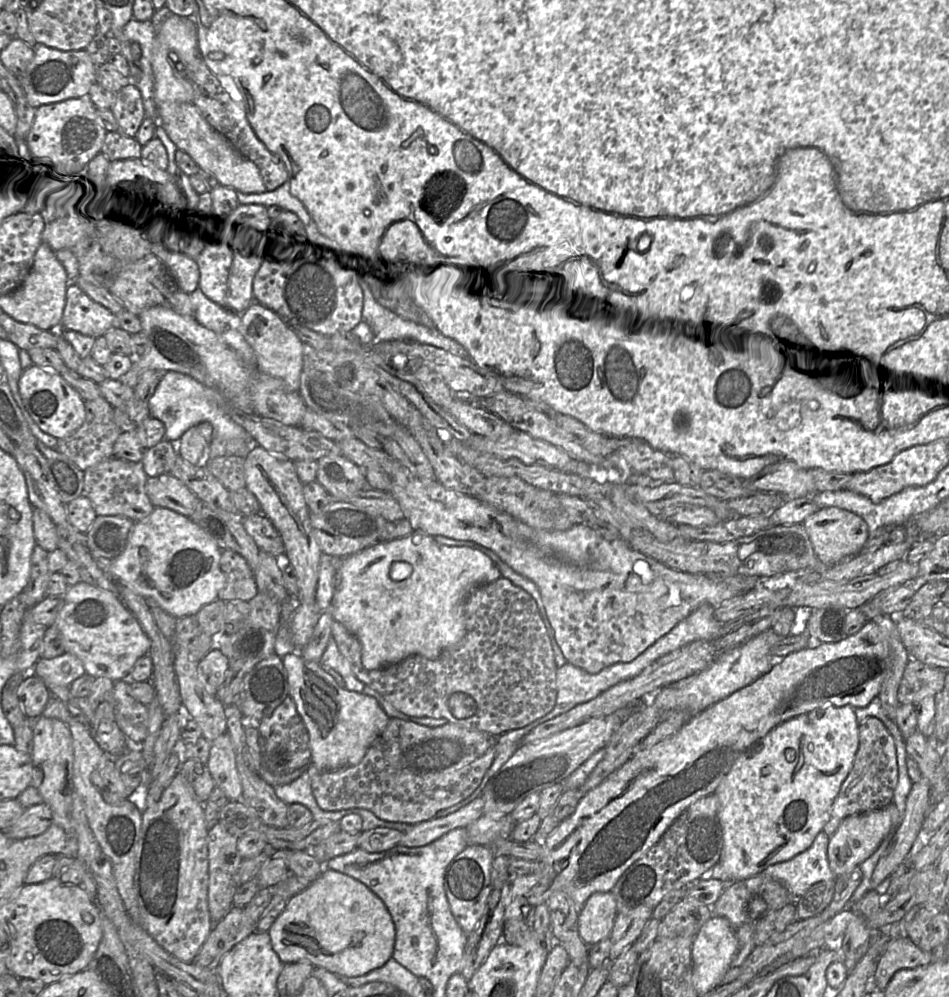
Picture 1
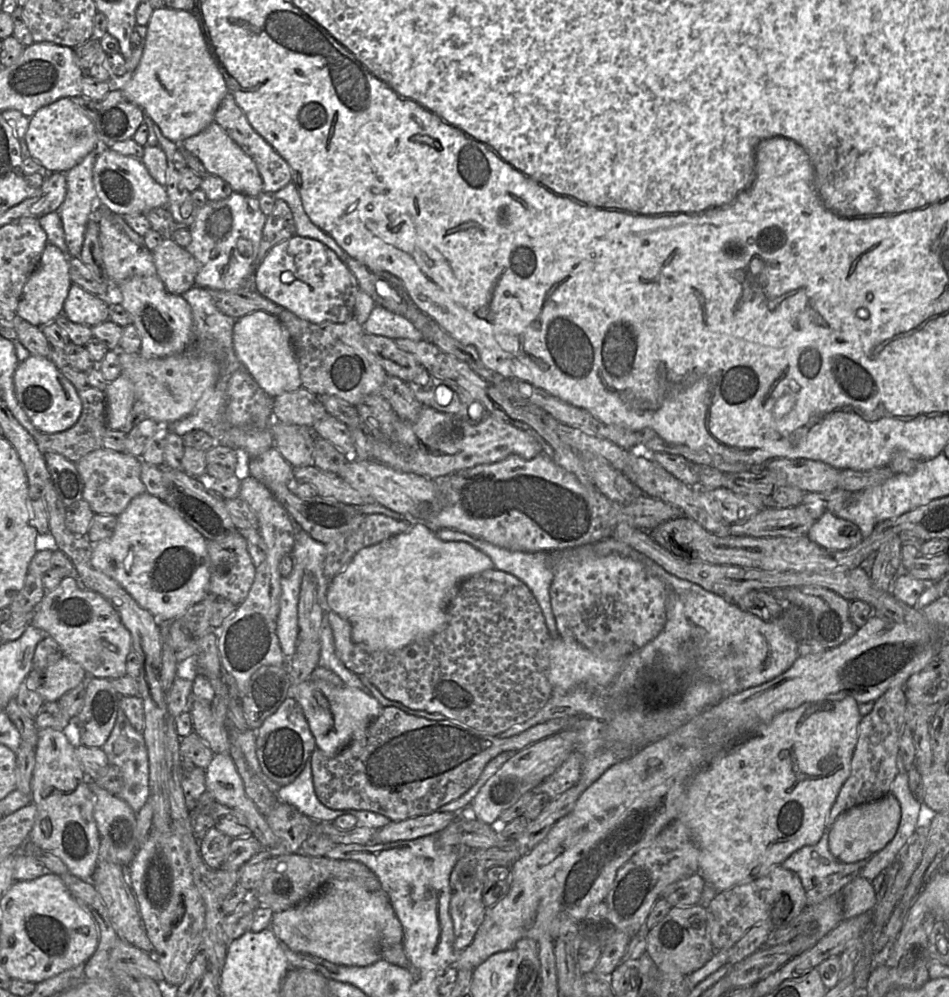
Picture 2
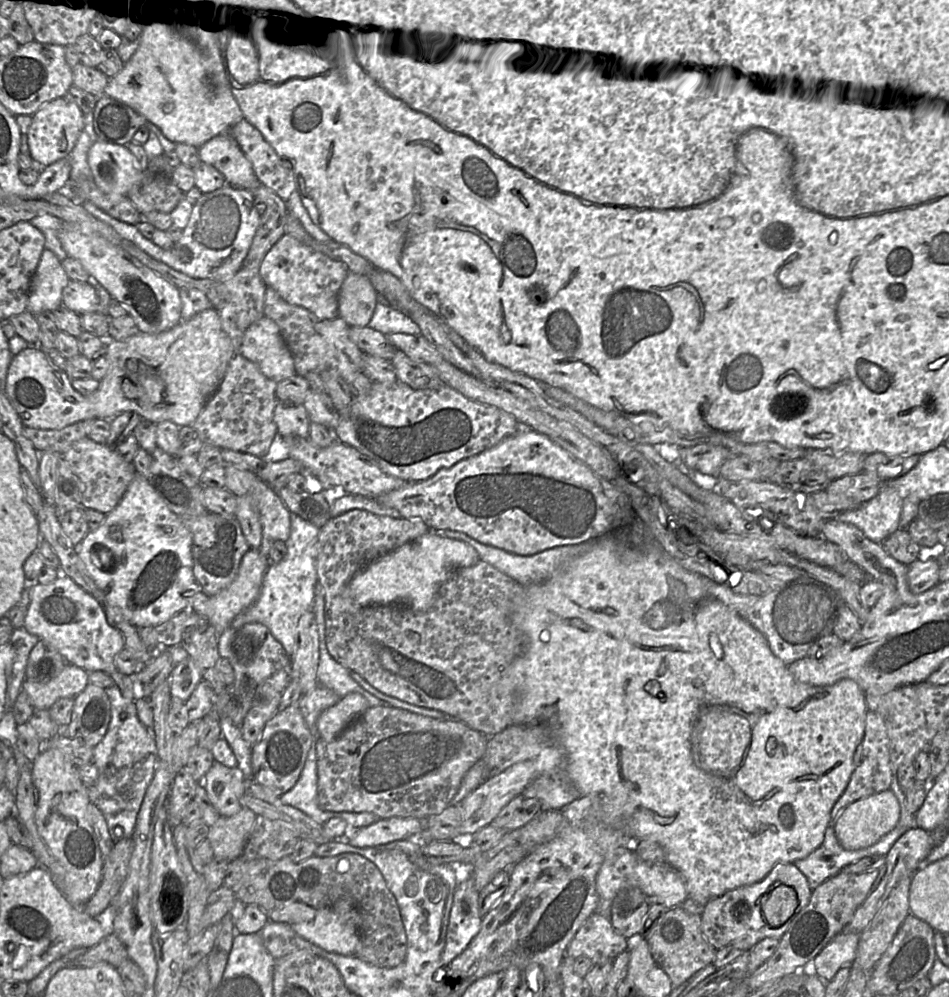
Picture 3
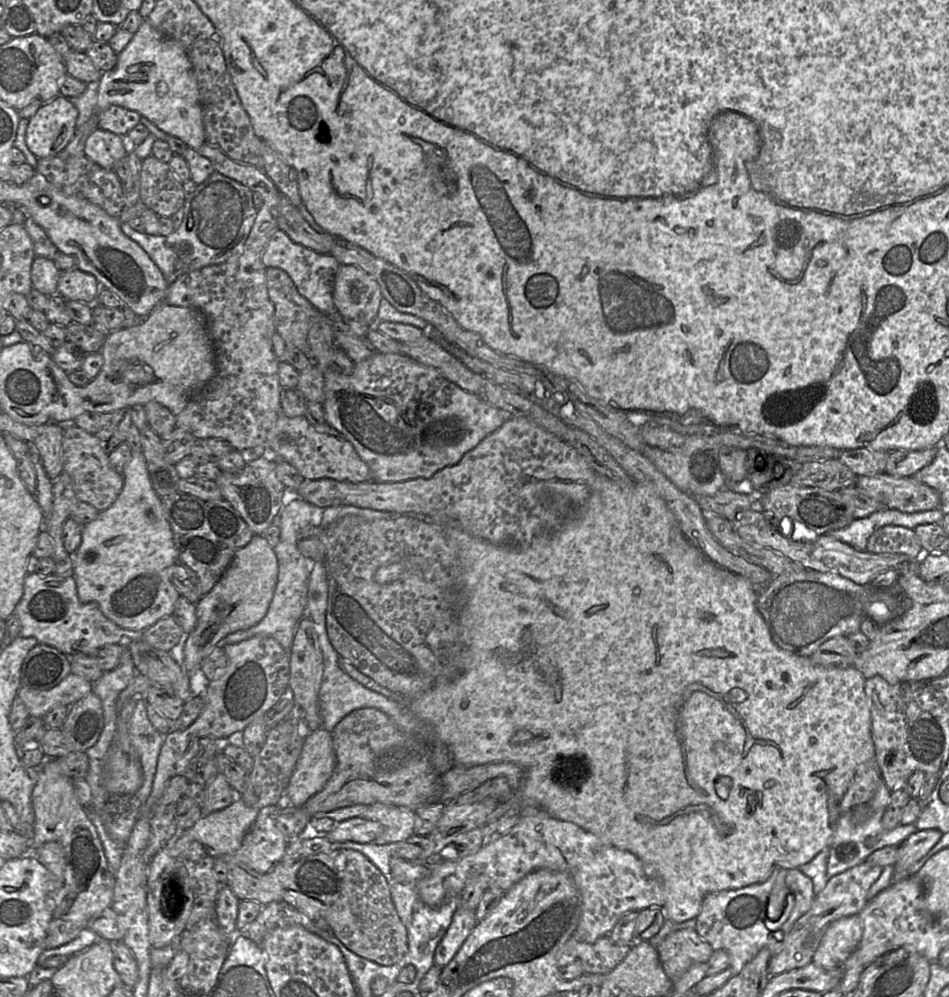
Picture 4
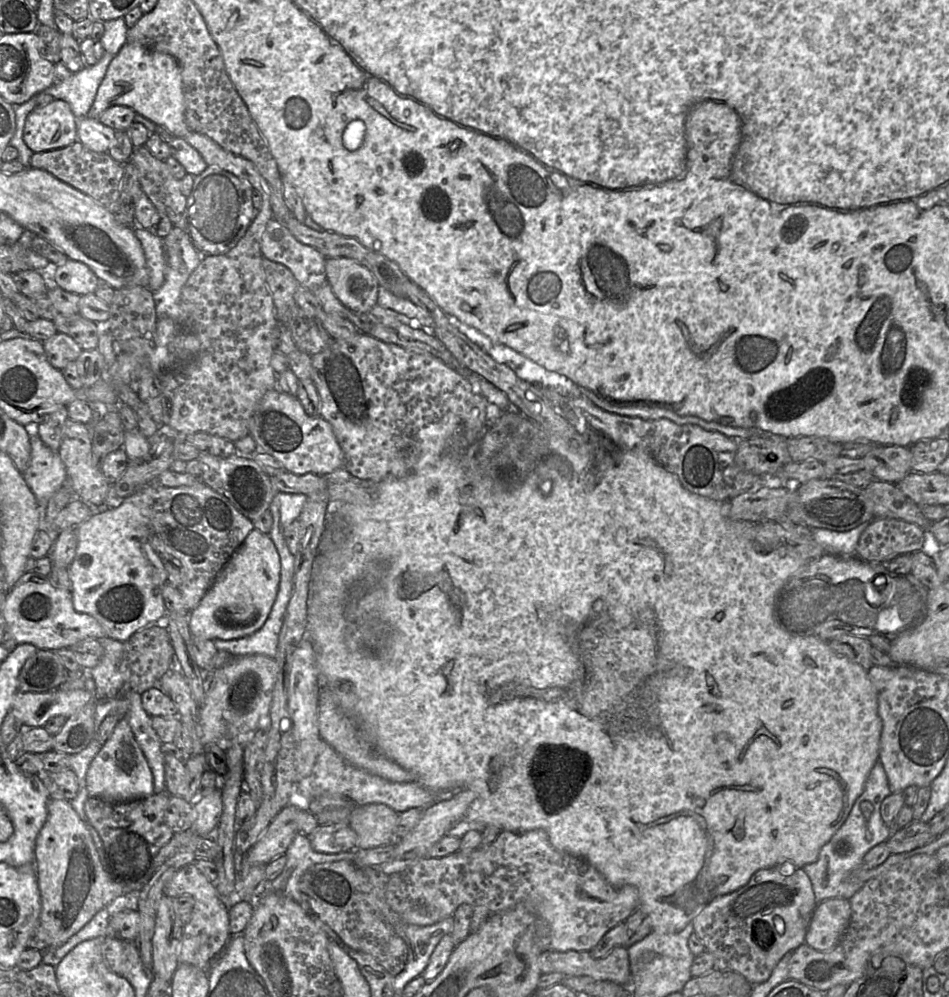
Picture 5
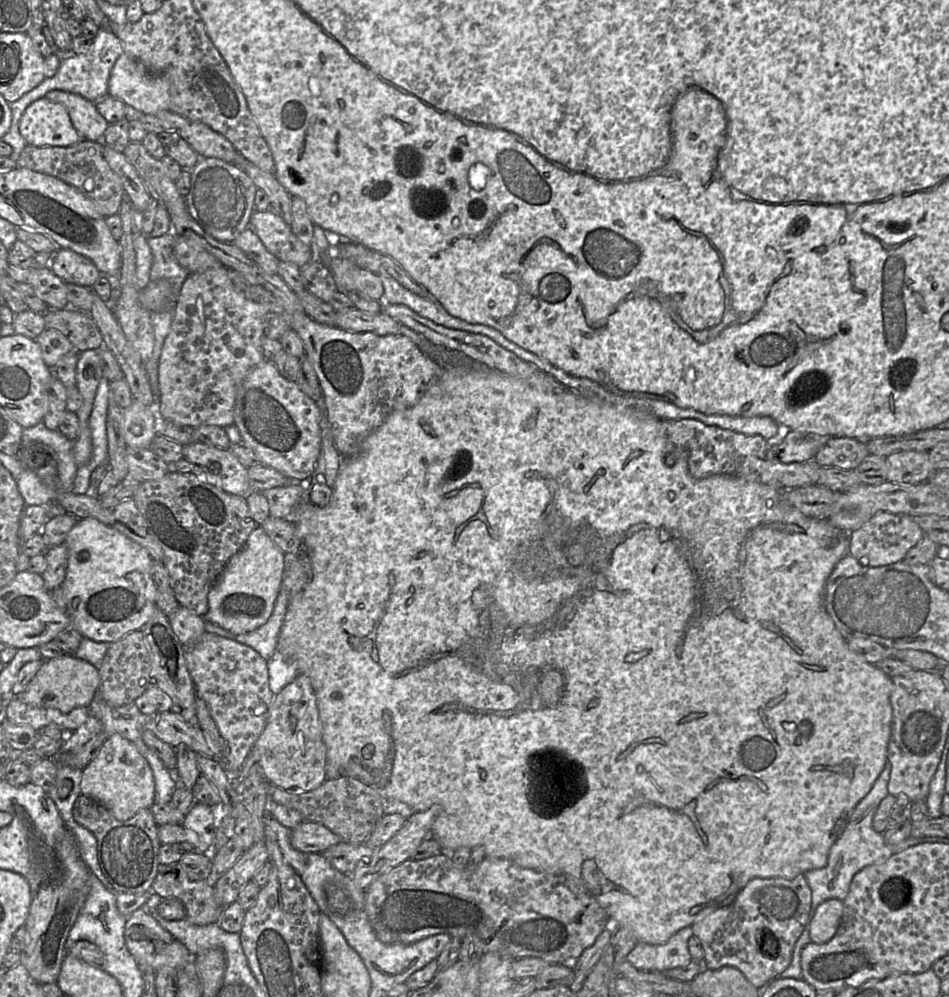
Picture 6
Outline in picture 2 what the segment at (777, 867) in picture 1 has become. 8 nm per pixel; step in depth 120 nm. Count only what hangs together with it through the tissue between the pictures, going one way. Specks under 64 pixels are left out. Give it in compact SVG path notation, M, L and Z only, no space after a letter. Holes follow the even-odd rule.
M824 830L820 840L814 845L807 845L792 853L781 866L795 872L808 891L825 877L834 873L858 874L867 860L855 863L843 863L829 850L829 831Z

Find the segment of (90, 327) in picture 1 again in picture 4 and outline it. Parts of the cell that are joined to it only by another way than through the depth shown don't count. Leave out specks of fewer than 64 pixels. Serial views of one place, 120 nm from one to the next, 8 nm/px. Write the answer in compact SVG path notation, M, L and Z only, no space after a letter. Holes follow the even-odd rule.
M76 268L61 273L57 285L57 294L65 300L94 304L100 289L101 285L95 276Z

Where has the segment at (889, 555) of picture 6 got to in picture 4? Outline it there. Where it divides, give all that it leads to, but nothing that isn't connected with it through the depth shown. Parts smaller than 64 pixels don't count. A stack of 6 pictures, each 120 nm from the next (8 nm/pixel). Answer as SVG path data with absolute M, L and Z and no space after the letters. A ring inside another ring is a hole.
M886 525L877 529L869 537L866 551L872 553L905 554L915 560L922 548L914 529Z

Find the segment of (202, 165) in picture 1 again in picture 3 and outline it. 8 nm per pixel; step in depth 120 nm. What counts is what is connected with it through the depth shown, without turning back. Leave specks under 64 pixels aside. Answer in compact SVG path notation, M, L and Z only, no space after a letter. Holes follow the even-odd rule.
M228 132L219 134L201 145L198 155L203 162L222 173L226 183L235 188L252 190L261 184L251 162Z

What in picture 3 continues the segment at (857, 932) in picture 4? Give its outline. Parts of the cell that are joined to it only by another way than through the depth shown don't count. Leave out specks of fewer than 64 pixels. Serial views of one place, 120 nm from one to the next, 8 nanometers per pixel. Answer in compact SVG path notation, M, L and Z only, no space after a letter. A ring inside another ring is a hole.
M845 930L838 933L813 959L810 969L823 981L832 980L840 968L855 960L859 935Z

